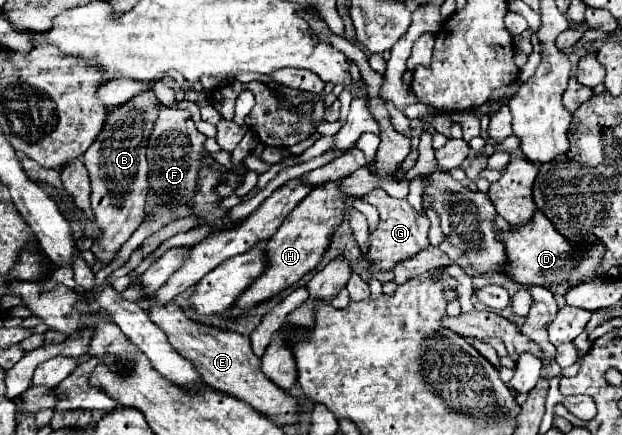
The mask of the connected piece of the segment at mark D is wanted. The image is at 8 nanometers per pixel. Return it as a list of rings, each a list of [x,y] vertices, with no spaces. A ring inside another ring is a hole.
[[[535,211],[533,219],[529,219],[529,223],[521,225],[521,227],[511,227],[509,231],[501,231],[501,235],[497,235],[497,239],[501,239],[501,243],[505,243],[505,267],[503,273],[519,285],[543,285],[547,289],[551,289],[553,293],[565,293],[569,287],[575,287],[581,281],[593,279],[595,277],[595,269],[597,263],[601,261],[601,253],[605,251],[605,247],[595,245],[595,247],[587,247],[583,249],[575,249],[571,247],[571,243],[561,237],[557,233],[557,229],[553,227],[553,223],[549,223],[549,219],[541,213]]]

